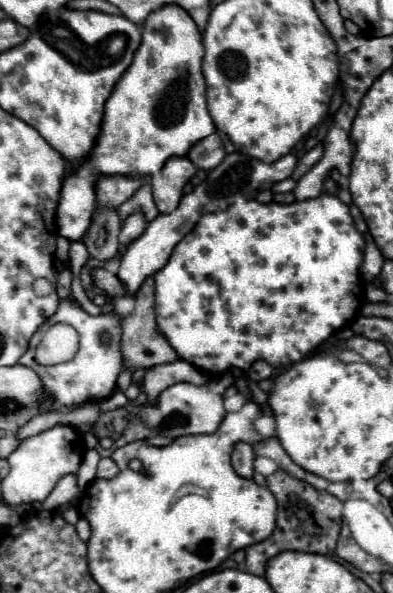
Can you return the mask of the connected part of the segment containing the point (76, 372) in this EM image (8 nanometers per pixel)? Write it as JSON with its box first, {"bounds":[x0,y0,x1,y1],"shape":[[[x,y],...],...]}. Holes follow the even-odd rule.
{"bounds":[21,300,121,410],"shape":[[[61,300],[59,310],[33,334],[31,342],[29,342],[29,350],[25,352],[25,356],[21,356],[21,364],[29,366],[31,370],[35,370],[39,374],[39,378],[43,380],[45,390],[49,390],[55,396],[53,402],[53,410],[61,408],[61,406],[71,406],[71,404],[79,404],[87,398],[107,398],[115,392],[115,380],[121,374],[121,352],[119,352],[119,340],[121,340],[121,328],[119,328],[119,318],[117,316],[109,316],[109,314],[99,314],[99,316],[89,316],[79,304],[75,304],[73,300]],[[63,322],[73,326],[79,332],[79,352],[75,354],[73,360],[65,362],[65,364],[55,364],[55,366],[41,366],[35,362],[35,348],[41,342],[43,334],[49,330],[49,326]],[[107,336],[109,344],[103,344],[101,338]]]}

